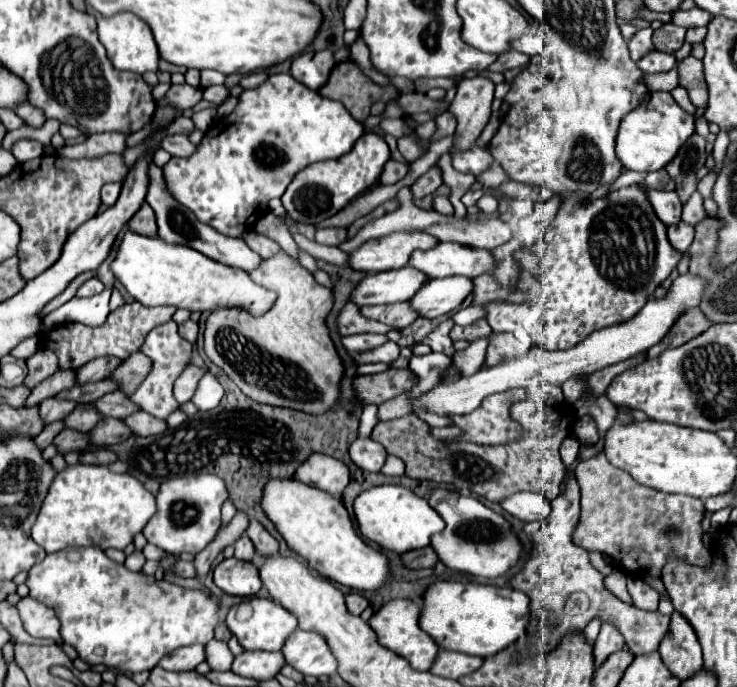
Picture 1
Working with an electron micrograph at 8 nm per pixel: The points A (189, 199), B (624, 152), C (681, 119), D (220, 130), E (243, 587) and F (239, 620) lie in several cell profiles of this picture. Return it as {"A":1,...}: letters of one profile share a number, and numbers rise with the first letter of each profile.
{"A":1,"B":2,"C":2,"D":1,"E":3,"F":4}

